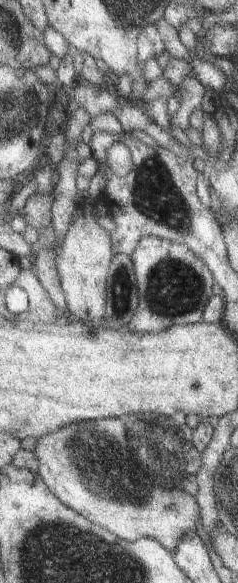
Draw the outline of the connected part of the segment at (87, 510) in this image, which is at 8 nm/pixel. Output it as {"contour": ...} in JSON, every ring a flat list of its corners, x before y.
{"contour":[[103,417,74,422,54,433,38,438,35,452,40,458,40,473,51,490,67,506,91,518,95,524,107,526,111,532,130,541,143,537,156,538,170,551,176,551,183,537,197,530,199,518,202,518,202,508,198,498,184,489,168,489,157,486,150,480,148,473,141,469,140,460,131,452,127,428,127,418]]}

